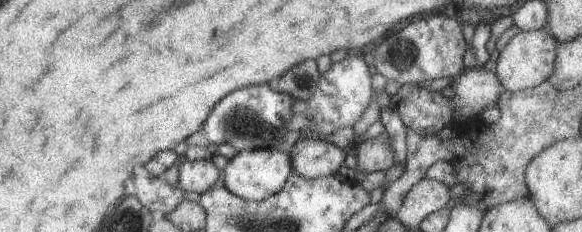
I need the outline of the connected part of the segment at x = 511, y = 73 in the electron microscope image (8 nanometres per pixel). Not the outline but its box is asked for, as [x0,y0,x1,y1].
[494,29,558,91]

